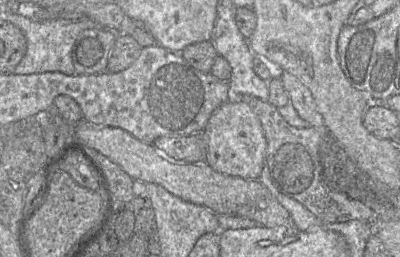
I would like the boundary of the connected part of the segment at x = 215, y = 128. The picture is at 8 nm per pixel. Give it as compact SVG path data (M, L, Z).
M230 100L222 104L211 114L203 134L207 144L205 162L210 167L246 180L259 179L265 163L267 141L261 122L249 105Z

